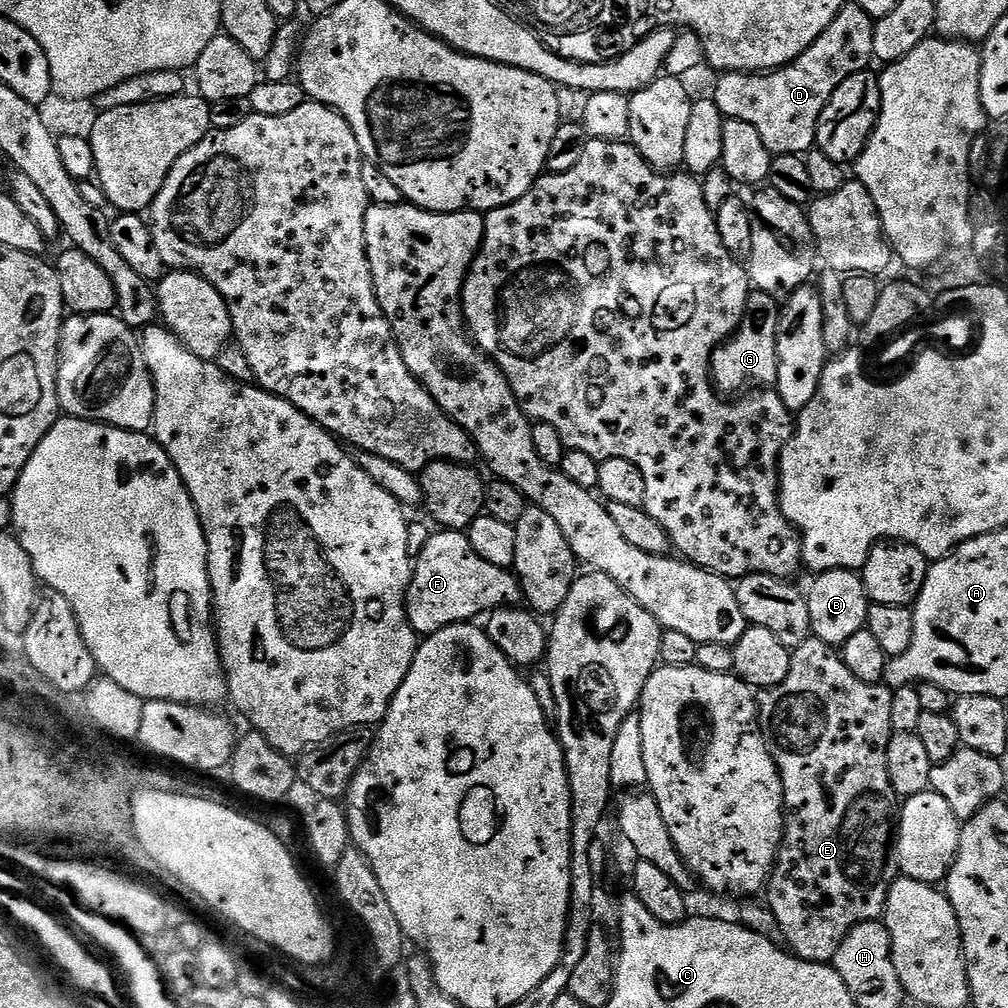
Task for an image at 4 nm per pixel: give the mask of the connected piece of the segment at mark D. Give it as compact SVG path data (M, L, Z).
M849 2L840 13L834 18L834 22L830 22L830 26L826 26L826 30L818 37L807 50L799 56L792 64L788 64L784 68L777 68L771 72L763 74L745 74L743 72L726 72L717 75L716 89L710 92L710 98L718 106L721 117L729 120L741 120L742 122L750 122L750 126L754 126L754 130L758 130L758 135L762 137L762 142L766 142L766 150L770 150L773 156L799 156L813 151L816 143L816 123L822 114L822 110L826 106L826 102L830 102L830 98L834 94L834 90L838 86L842 86L842 82L846 82L846 78L850 78L854 74L865 71L869 67L868 63L873 63L874 57L874 20L873 17L866 14L866 10L860 8L859 3Z

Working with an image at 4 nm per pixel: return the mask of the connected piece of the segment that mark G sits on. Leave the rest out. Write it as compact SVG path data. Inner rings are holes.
M749 291L748 301L736 331L723 344L713 350L712 360L708 363L708 374L713 389L717 393L732 398L743 393L749 386L775 385L778 378L776 354L777 319L777 301L764 292Z

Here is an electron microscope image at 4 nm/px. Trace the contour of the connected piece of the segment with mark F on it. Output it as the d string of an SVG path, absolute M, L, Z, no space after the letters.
M436 530L414 557L412 581L404 594L404 613L417 634L431 634L451 624L475 621L475 616L483 617L493 608L515 605L521 596L513 573L478 558L463 531Z

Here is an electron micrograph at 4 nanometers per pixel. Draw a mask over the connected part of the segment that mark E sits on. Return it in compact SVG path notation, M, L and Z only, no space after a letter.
M809 638L791 649L791 653L790 674L786 674L786 678L778 686L761 691L756 705L758 731L764 737L764 745L772 755L776 769L780 771L780 781L784 787L784 832L780 839L780 848L776 852L776 865L772 867L772 874L766 885L766 905L778 920L787 951L806 962L828 964L836 956L838 946L849 930L862 922L880 920L884 915L889 885L889 881L884 880L884 875L888 872L888 860L890 864L890 857L894 852L894 821L898 816L898 797L892 788L886 766L886 750L894 735L890 726L890 698L893 689L883 682L867 684L862 682L862 678L854 678L854 674L846 670L839 651L821 640Z

